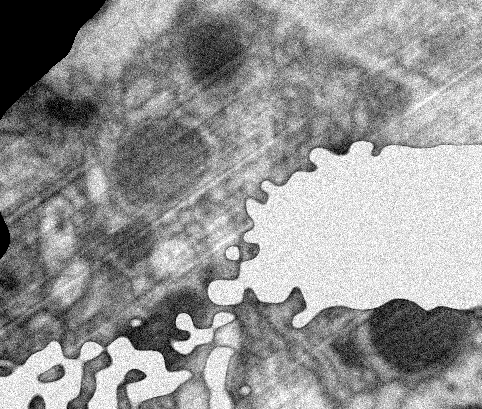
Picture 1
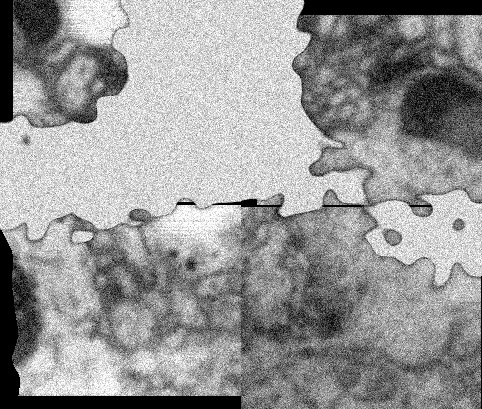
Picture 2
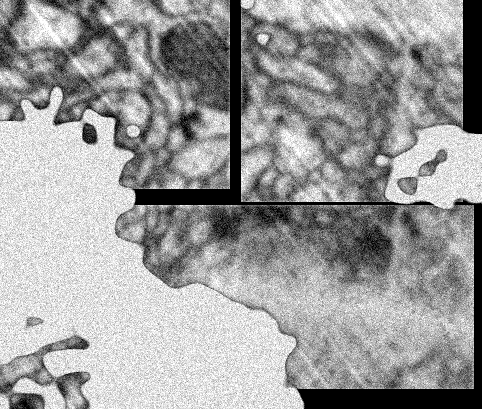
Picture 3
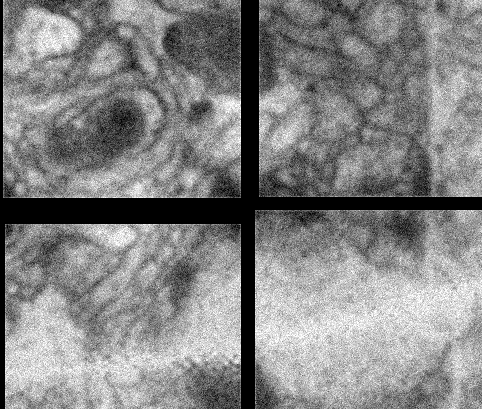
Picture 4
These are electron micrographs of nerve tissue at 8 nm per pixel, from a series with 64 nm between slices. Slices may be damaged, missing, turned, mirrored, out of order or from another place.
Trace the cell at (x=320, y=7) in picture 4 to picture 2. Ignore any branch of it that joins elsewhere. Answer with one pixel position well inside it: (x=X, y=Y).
(x=101, y=239)

